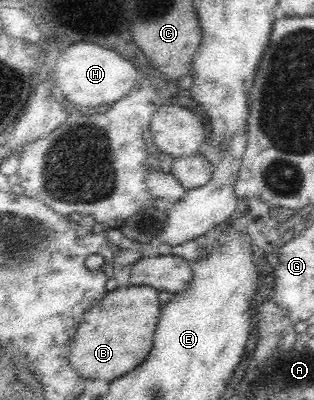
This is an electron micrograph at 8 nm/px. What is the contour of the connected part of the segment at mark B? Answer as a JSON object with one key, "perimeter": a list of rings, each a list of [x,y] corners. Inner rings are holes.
{"perimeter":[[[151,286],[118,287],[83,314],[83,322],[79,322],[69,344],[71,352],[68,356],[79,376],[110,383],[131,372],[147,358],[162,307],[158,294]]]}

